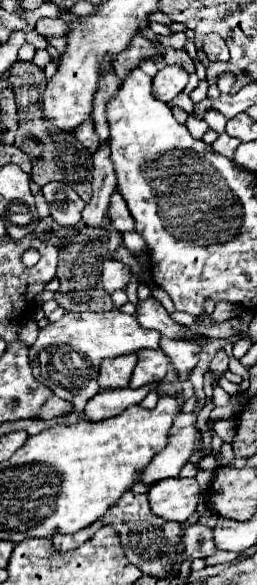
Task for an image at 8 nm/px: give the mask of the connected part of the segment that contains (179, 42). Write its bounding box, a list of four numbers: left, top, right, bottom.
[156,32,187,49]

